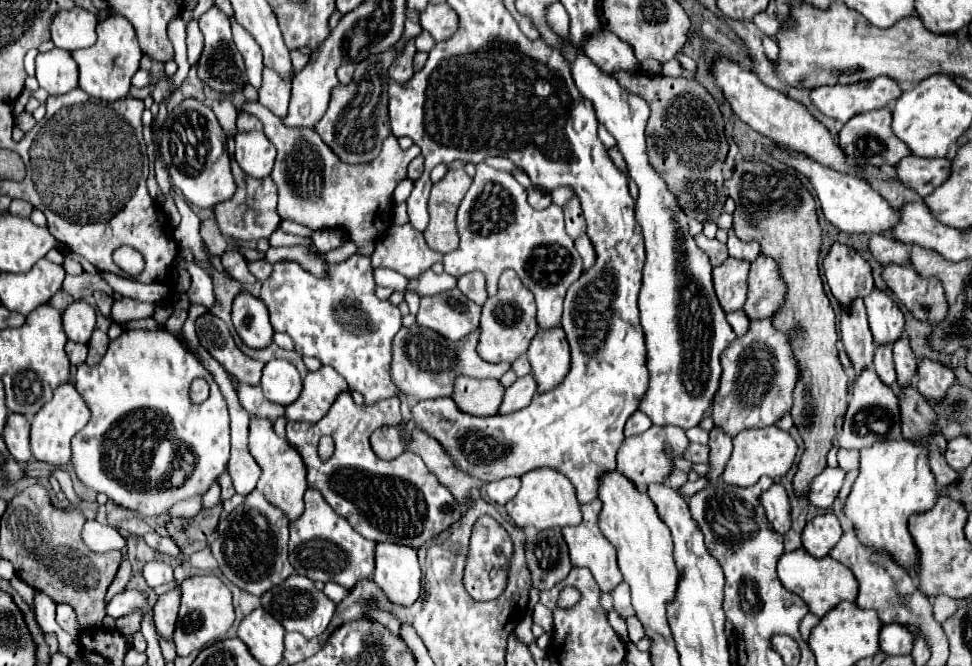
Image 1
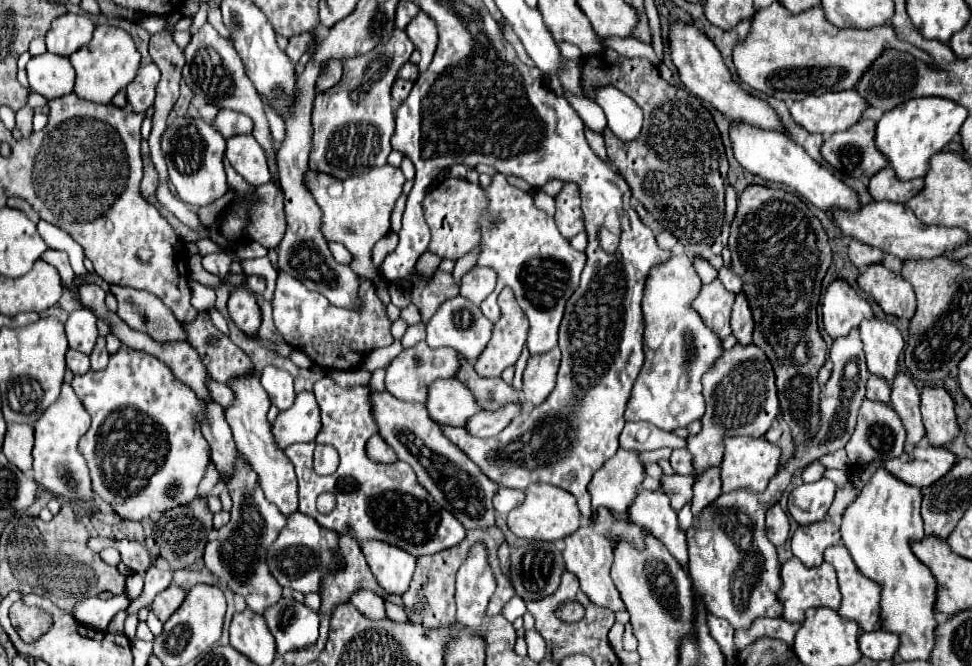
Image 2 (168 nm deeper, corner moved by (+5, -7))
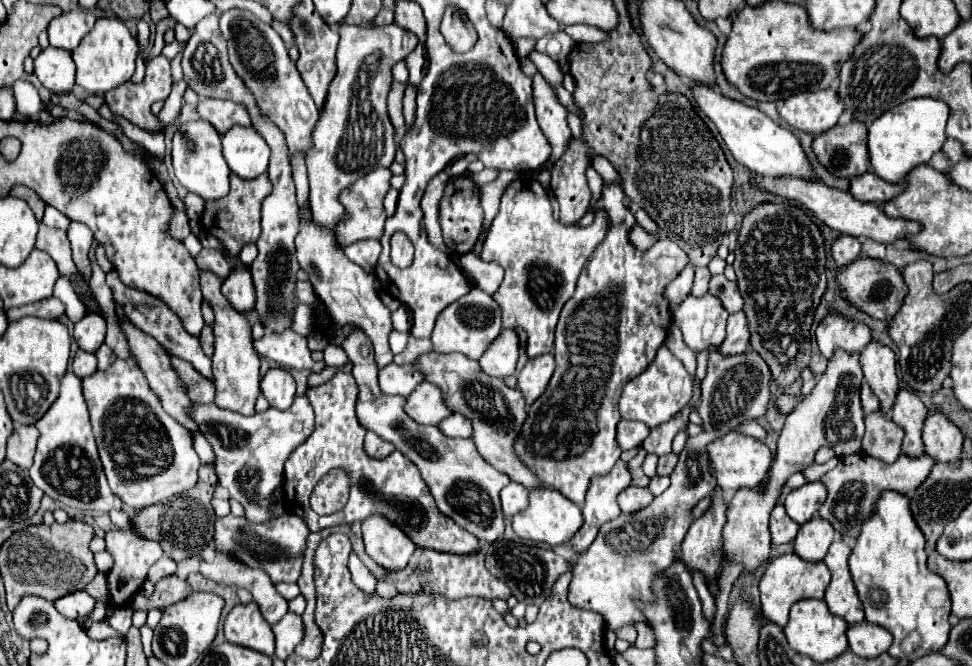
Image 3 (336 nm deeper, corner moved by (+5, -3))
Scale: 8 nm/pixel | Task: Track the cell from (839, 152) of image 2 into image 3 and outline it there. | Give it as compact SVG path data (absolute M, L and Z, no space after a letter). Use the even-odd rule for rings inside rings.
M861 121L835 125L833 129L821 133L813 141L813 151L835 177L851 179L867 173L871 167L867 151L867 125Z

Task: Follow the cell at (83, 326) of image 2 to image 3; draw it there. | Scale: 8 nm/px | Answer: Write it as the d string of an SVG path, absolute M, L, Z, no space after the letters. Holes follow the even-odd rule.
M85 313L85 317L75 323L73 337L83 351L95 353L105 339L105 319L101 315Z

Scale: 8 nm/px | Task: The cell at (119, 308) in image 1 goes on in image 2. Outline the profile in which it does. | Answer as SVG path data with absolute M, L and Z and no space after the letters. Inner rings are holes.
M111 285L111 293L119 303L117 315L135 331L147 333L157 343L187 341L183 325L173 317L173 311L153 293Z

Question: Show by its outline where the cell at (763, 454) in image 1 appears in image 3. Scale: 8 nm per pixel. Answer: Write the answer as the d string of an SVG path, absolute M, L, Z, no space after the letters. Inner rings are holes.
M735 431L725 435L723 439L709 443L709 457L711 457L717 483L723 491L737 491L741 485L759 485L773 461L773 455L765 443L757 441L755 437L735 433Z

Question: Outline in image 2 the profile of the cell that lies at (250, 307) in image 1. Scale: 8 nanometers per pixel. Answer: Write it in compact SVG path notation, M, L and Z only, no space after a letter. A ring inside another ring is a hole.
M235 287L229 295L227 307L229 307L231 319L245 335L253 335L259 331L261 309L251 291L247 291L245 287Z

